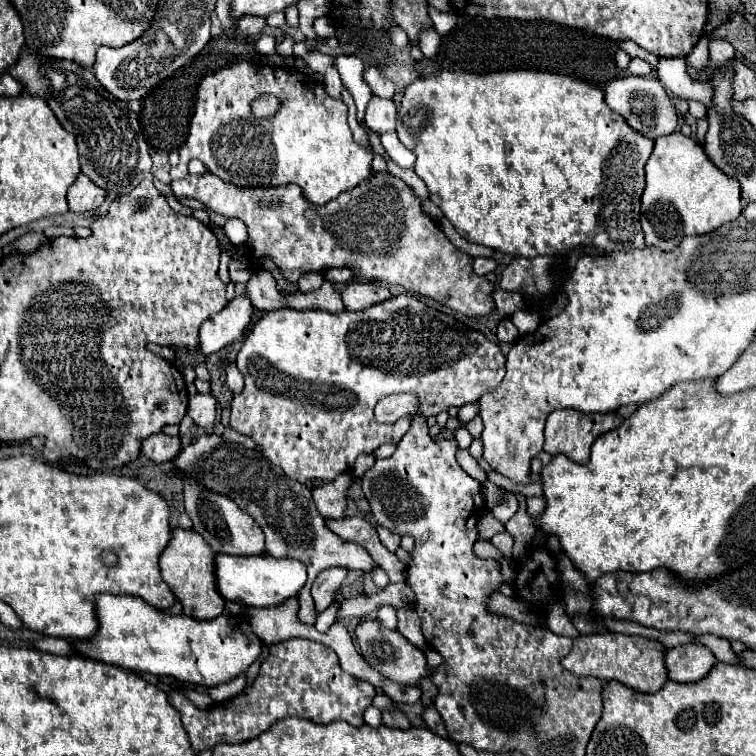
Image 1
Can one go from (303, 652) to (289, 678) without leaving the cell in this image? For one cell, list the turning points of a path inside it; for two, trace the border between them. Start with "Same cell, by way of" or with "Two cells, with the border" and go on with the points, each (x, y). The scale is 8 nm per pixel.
Same cell, by way of (292, 680)

